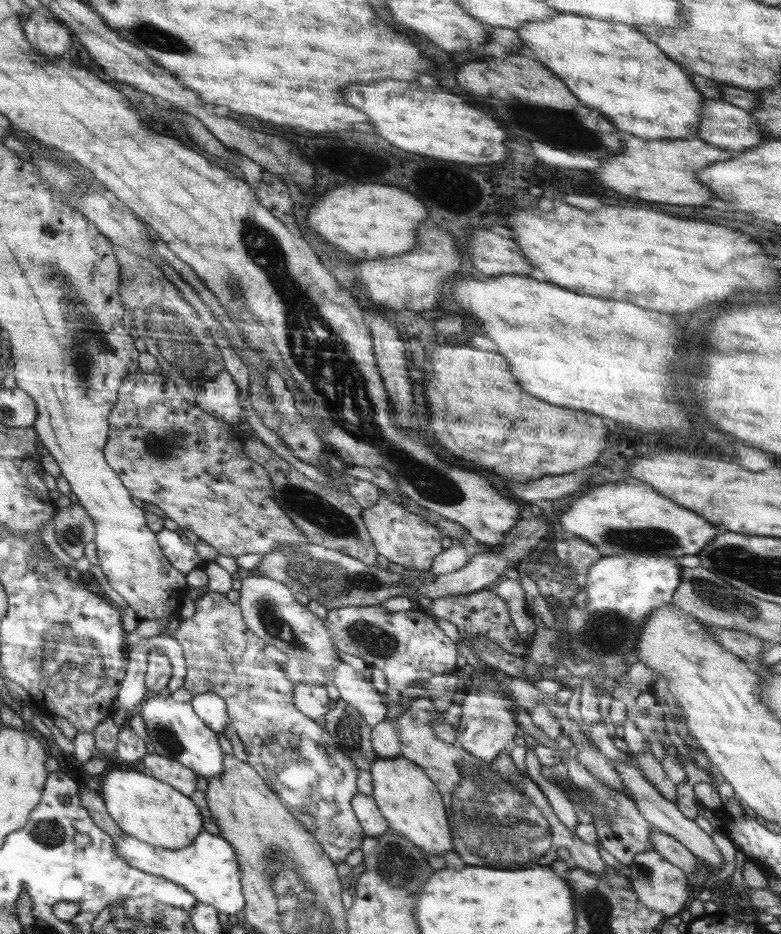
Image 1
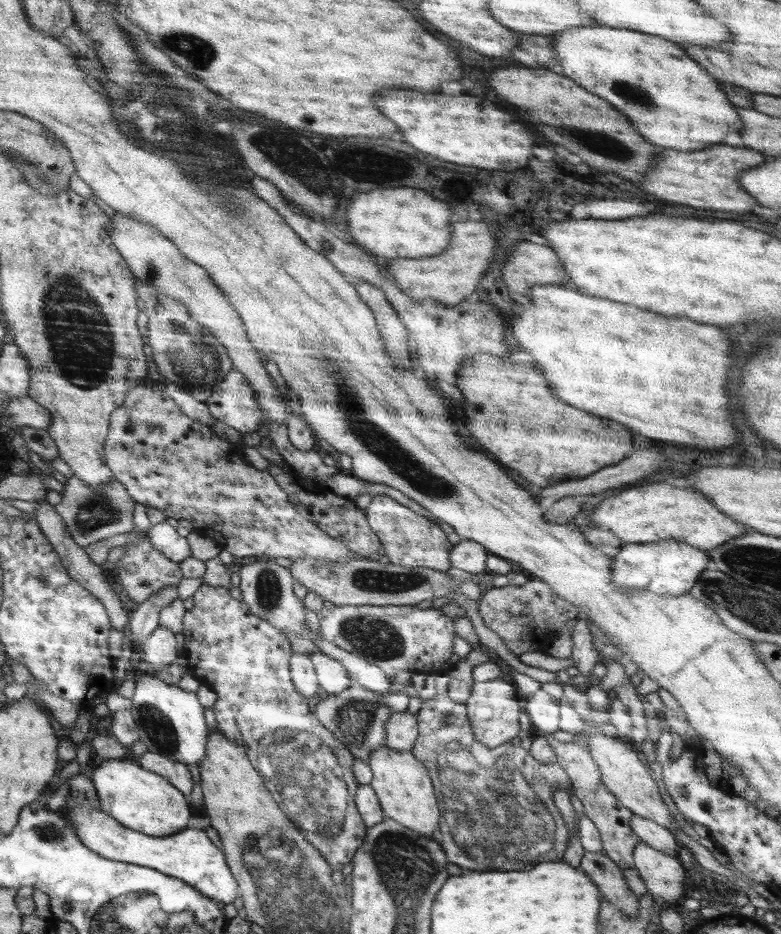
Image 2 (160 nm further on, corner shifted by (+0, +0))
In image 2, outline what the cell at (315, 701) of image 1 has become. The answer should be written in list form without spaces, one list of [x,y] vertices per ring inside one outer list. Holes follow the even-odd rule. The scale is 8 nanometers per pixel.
[[[300,652],[300,654],[294,654],[290,659],[290,672],[292,684],[296,688],[296,692],[306,698],[310,705],[315,705],[318,699],[318,690],[321,688],[317,682],[316,672],[310,658],[308,658],[310,652]]]

